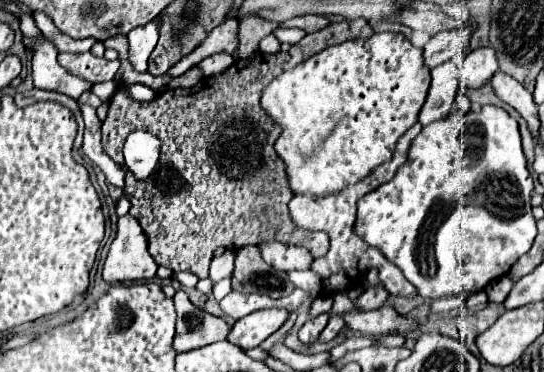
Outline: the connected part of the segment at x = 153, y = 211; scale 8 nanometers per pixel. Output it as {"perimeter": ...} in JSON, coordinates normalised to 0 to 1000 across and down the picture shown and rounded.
{"perimeter":[[[631,54],[619,65],[605,65],[601,75],[579,91],[564,91],[550,118],[535,124],[531,140],[483,145],[483,156],[461,161],[458,172],[428,172],[421,188],[392,210],[377,210],[347,242],[303,242],[292,247],[292,258],[285,258],[278,274],[244,269],[230,247],[230,237],[219,237],[219,247],[208,253],[208,263],[200,269],[200,306],[186,339],[189,398],[208,430],[226,441],[222,398],[230,371],[244,349],[278,355],[300,382],[296,425],[281,473],[267,484],[252,484],[241,468],[230,473],[230,522],[241,538],[237,575],[244,575],[259,597],[259,613],[274,645],[274,683],[285,694],[289,710],[307,715],[318,731],[347,726],[358,731],[366,747],[381,747],[395,667],[414,661],[421,672],[436,672],[458,656],[472,661],[494,645],[561,661],[579,694],[601,683],[605,634],[597,624],[557,618],[542,608],[531,581],[528,548],[539,516],[528,489],[524,435],[502,398],[506,376],[517,366],[517,344],[502,328],[502,317],[491,301],[483,301],[476,269],[483,237],[517,194],[542,183],[557,161],[594,140],[605,124],[631,118],[653,102],[678,102],[682,91],[686,81],[675,65],[675,54]]]}

